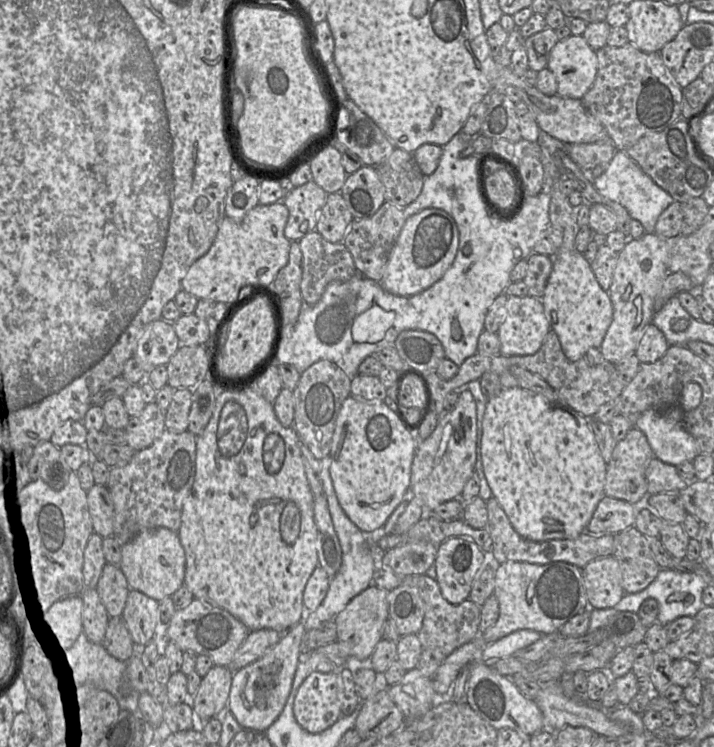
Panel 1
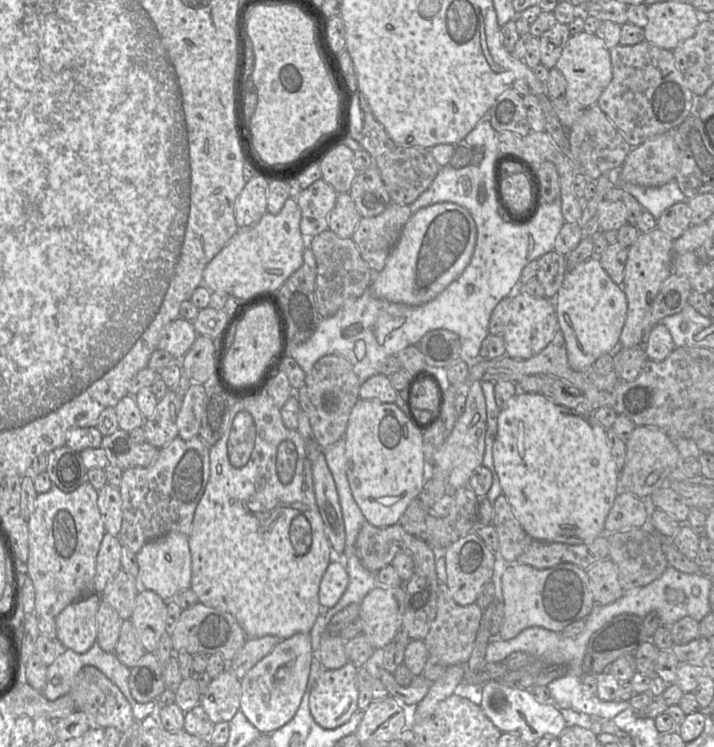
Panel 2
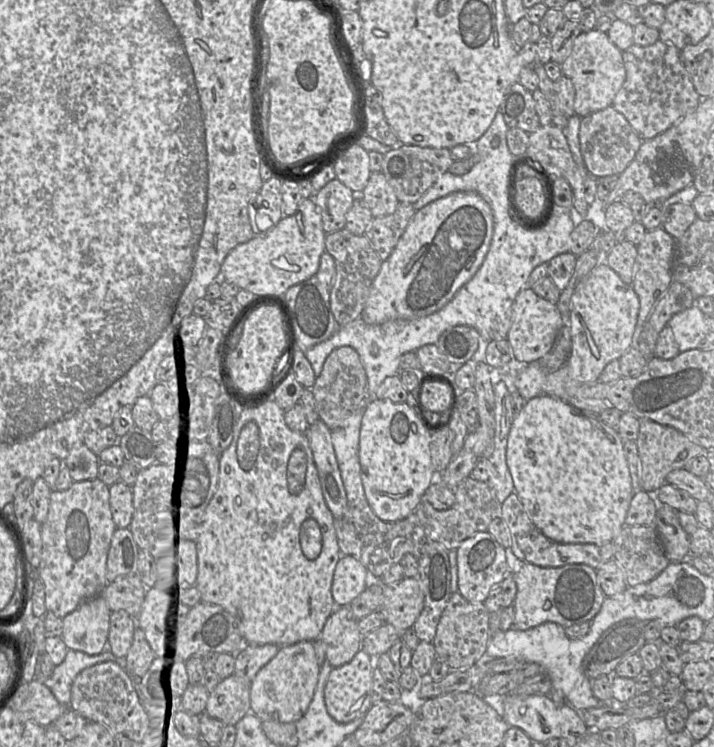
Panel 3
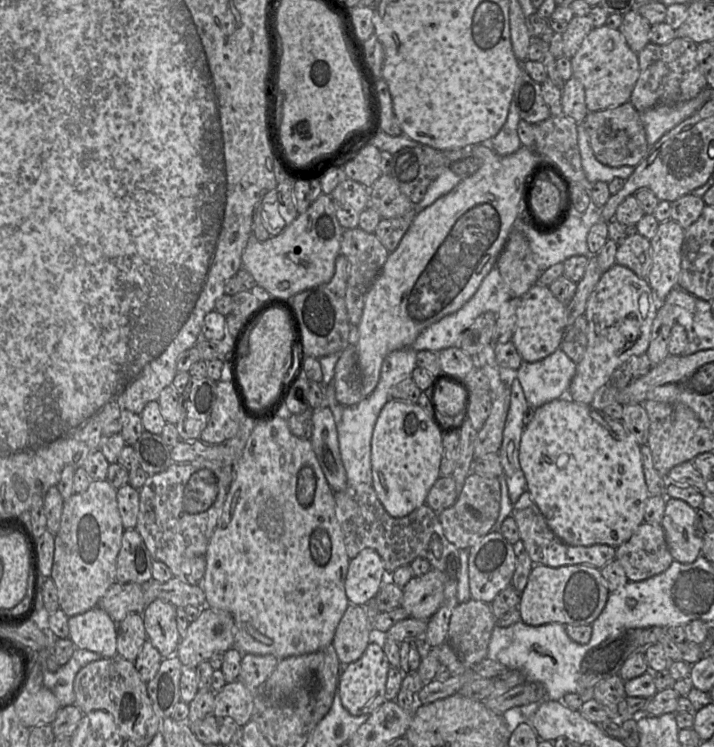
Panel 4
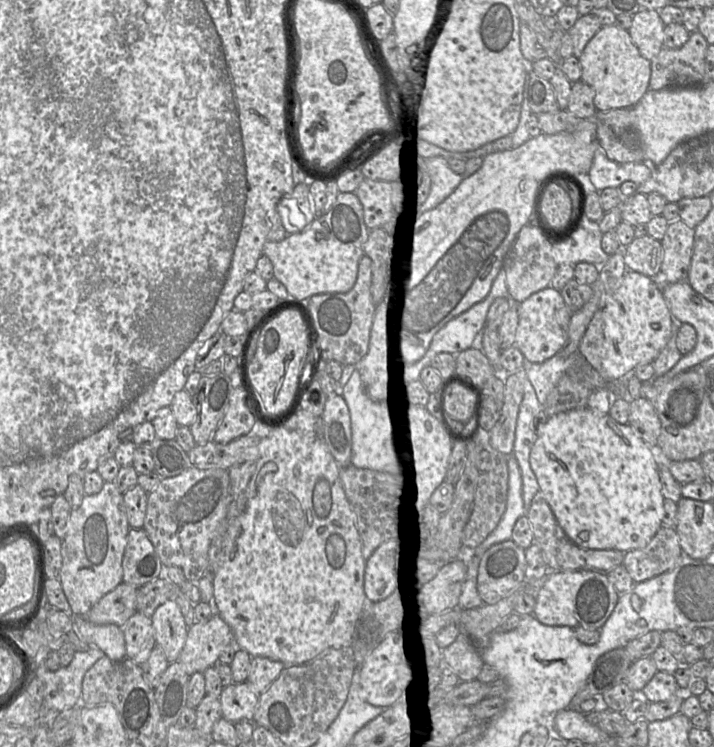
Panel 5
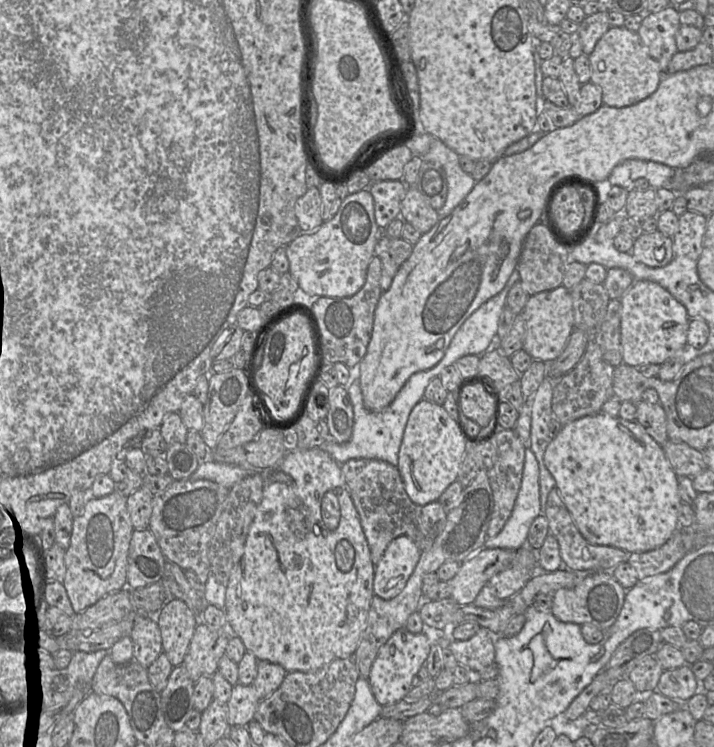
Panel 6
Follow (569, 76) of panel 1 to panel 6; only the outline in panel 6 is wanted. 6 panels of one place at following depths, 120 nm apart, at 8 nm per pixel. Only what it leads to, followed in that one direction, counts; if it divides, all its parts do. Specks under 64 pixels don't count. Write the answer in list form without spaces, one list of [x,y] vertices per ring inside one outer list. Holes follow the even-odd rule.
[[[610,27],[588,56],[591,66],[590,82],[601,89],[603,105],[622,108],[634,105],[658,88],[664,71],[651,57],[637,32],[625,27]]]

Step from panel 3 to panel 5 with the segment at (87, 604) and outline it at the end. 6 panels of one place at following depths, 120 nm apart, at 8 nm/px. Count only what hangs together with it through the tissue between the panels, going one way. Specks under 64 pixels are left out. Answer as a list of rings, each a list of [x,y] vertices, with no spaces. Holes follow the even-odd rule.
[[[73,616],[73,630],[90,646],[99,648],[112,661],[126,658],[126,646],[122,629],[118,625],[97,625],[84,616]]]

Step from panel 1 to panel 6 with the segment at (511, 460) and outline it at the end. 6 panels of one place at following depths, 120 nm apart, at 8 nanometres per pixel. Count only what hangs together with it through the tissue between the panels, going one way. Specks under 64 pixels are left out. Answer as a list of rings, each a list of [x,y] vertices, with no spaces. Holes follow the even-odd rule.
[[[597,413],[577,419],[558,429],[553,440],[547,446],[543,455],[543,465],[555,480],[555,487],[569,510],[573,521],[583,537],[591,544],[610,546],[630,553],[646,552],[656,549],[666,543],[672,534],[680,528],[678,512],[682,505],[678,493],[678,475],[667,460],[663,447],[656,443],[635,421],[626,421],[604,413]]]

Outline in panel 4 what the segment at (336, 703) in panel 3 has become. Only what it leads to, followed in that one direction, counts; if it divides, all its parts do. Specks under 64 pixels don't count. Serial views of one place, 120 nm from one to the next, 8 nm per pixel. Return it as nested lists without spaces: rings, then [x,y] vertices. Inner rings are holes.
[[[382,636],[375,638],[355,662],[342,666],[338,681],[338,696],[343,707],[353,716],[370,715],[386,700],[386,682],[390,669],[382,646]]]

